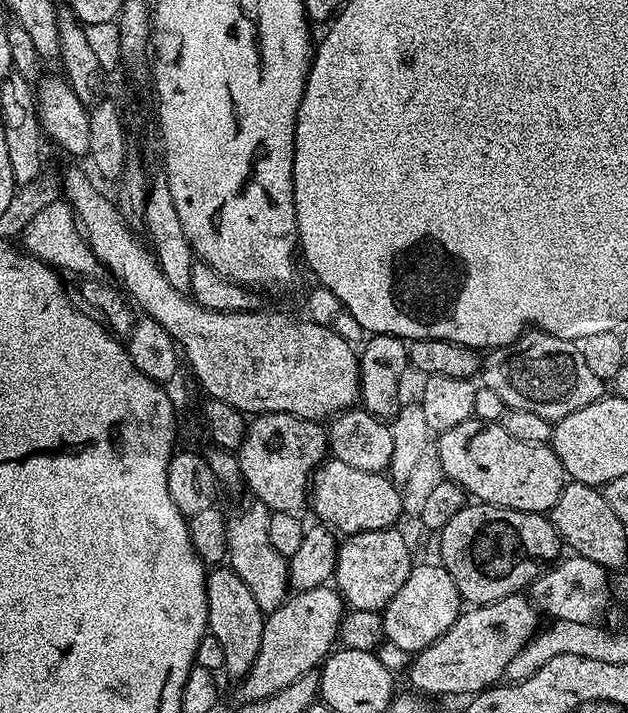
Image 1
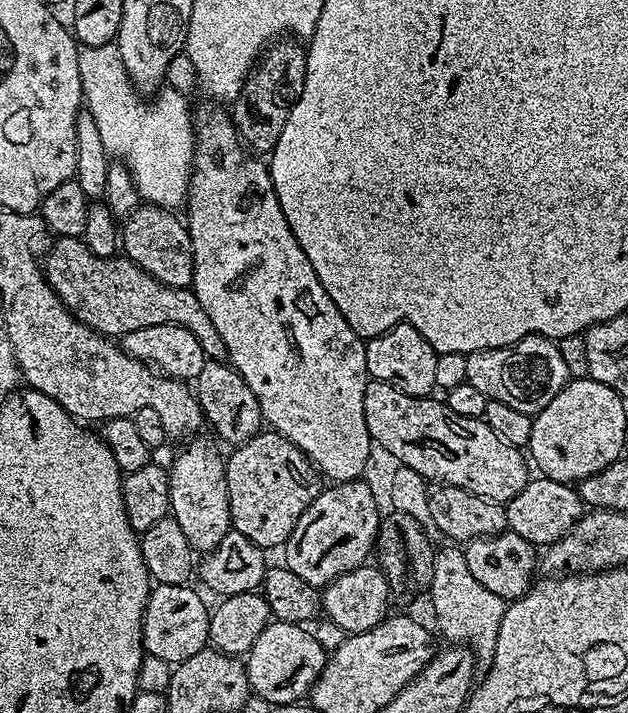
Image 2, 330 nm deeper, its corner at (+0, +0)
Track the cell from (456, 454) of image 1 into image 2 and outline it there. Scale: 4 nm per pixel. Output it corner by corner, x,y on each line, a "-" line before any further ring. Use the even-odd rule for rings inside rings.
369,379
364,391
364,413
366,414
366,430
370,434
373,445
377,449
385,448
397,461
397,465
414,470
429,482
458,486
475,496
487,500
507,502
514,498
528,484
530,479
529,461
519,448
510,446
490,430
483,419
462,418
462,414
454,414
443,399
425,398
402,394
402,390
394,390
381,380

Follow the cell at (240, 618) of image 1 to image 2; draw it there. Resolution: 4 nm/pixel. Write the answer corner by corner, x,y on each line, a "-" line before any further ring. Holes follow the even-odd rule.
192,438
183,445
184,449
176,456
176,461
168,468
170,482
170,515
182,526
190,542
193,553
207,554
213,552
226,538
232,528
228,487
224,473
225,457
212,444
201,438

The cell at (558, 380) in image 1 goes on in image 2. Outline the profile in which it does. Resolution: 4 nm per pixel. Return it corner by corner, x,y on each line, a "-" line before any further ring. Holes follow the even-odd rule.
527,336
517,344
487,348
466,355
466,383
482,390
488,400
506,402
522,414
535,416
568,385
570,377
562,362
559,343
547,336

